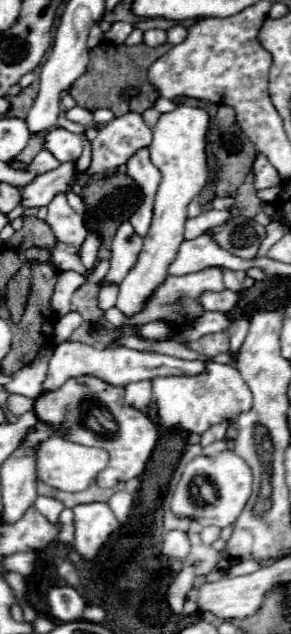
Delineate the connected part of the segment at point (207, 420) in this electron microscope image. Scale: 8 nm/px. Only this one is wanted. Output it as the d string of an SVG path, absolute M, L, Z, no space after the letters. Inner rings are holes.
M205 360L205 370L199 376L163 376L153 380L153 402L157 404L159 422L163 428L179 428L179 432L203 434L209 426L227 422L225 440L235 440L235 420L239 412L251 410L251 396L239 370L229 364Z

